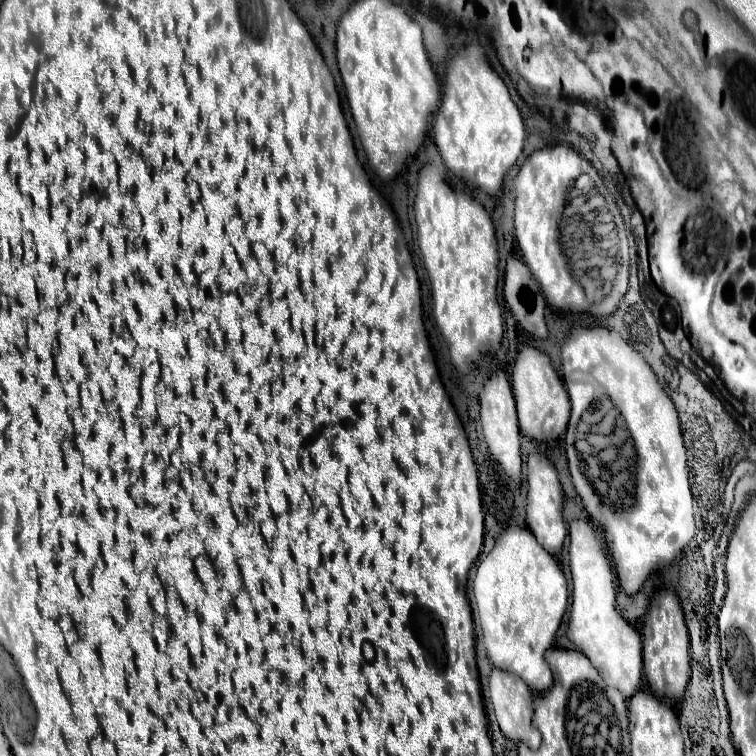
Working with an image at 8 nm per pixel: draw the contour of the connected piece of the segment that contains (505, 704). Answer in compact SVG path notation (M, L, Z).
M493 667L489 677L491 701L503 735L511 741L529 743L537 749L541 745L541 735L533 731L533 705L531 691L523 679L515 679L509 671Z

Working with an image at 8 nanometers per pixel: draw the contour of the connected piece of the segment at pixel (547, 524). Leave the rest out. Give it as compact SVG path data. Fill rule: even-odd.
M531 453L527 459L527 497L525 497L525 511L527 511L527 525L541 547L545 547L551 555L557 555L563 547L567 529L563 523L563 493L557 477L555 465L541 453Z

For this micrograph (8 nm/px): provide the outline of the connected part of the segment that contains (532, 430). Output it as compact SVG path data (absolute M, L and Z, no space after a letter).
M525 345L515 357L515 365L511 371L511 387L515 393L519 427L523 435L533 437L535 441L553 441L565 433L571 415L571 403L565 385L547 353L539 351L533 345Z

